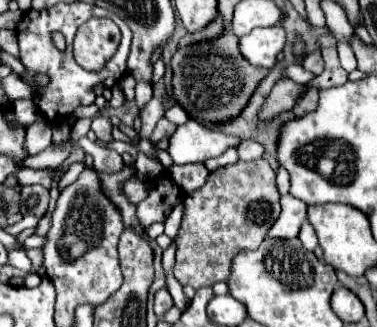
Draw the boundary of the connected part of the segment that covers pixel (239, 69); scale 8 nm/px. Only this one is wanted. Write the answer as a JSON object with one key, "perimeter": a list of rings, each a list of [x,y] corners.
{"perimeter":[[[220,36],[188,48],[178,48],[172,58],[174,94],[178,104],[194,118],[204,122],[224,122],[236,116],[252,96],[258,82],[268,74],[266,68],[250,66],[238,52],[236,36]]]}

